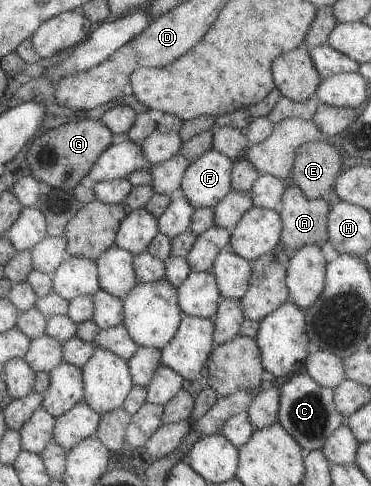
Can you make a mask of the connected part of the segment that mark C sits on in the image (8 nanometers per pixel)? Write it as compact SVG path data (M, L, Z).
M293 373L287 382L278 387L278 410L276 422L298 443L302 452L320 449L324 440L344 421L334 410L331 388L318 386L306 373Z

